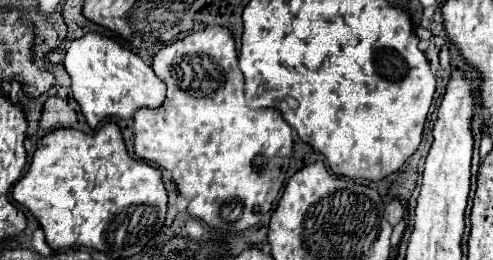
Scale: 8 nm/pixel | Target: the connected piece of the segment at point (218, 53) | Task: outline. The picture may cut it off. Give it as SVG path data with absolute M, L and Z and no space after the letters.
M206 27L206 29L202 29L198 33L192 33L192 35L180 39L176 43L170 43L154 55L152 69L156 71L156 75L160 79L166 81L168 93L166 93L166 99L160 107L156 107L156 109L138 109L136 111L136 115L134 115L134 153L136 153L136 157L146 159L146 161L170 171L174 183L178 185L178 191L188 201L188 213L192 217L198 217L206 225L218 227L218 229L232 229L232 231L244 231L244 229L256 225L260 221L260 217L272 209L272 203L274 203L274 199L278 197L278 193L284 185L290 155L292 155L292 147L294 147L294 139L292 139L292 127L280 117L278 109L250 109L246 105L244 79L242 79L242 71L238 67L238 53L236 53L236 43L234 43L232 31L226 29L226 27Z

